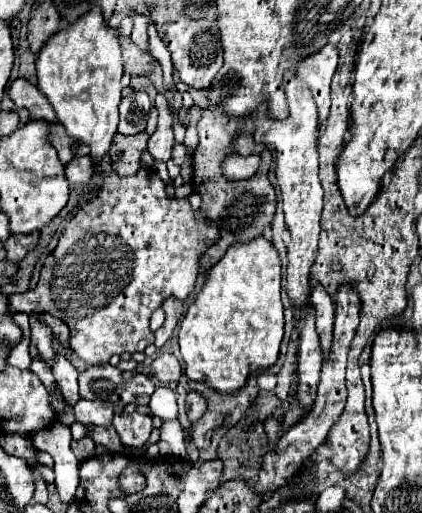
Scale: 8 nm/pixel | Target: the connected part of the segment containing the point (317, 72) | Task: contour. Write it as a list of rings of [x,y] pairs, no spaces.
[[[327,43],[317,53],[297,63],[297,77],[305,81],[317,101],[319,119],[325,121],[329,115],[329,85],[337,71],[337,47]]]

